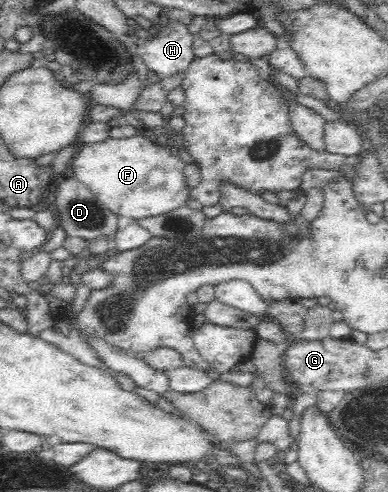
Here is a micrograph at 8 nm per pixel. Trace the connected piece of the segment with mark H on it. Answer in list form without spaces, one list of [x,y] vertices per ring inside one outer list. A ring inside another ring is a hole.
[[[168,19],[163,21],[157,35],[139,41],[139,45],[134,46],[134,52],[143,61],[150,72],[157,73],[161,79],[182,73],[190,67],[190,63],[195,59],[193,55],[194,35],[188,30],[184,23]]]

